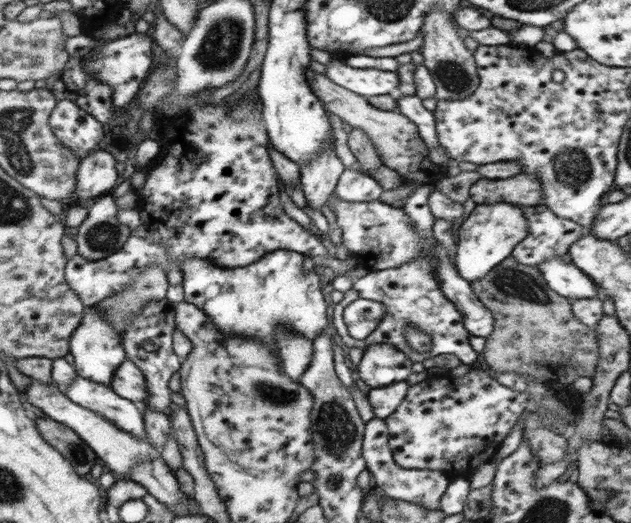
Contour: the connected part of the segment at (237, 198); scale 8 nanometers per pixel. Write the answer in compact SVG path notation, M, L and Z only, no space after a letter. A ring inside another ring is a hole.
M158 54L153 72L145 81L138 99L140 106L154 114L155 125L161 129L160 138L155 142L160 154L147 165L151 169L138 192L136 209L140 213L142 225L130 233L123 248L117 252L99 260L87 260L77 253L67 263L66 280L81 297L86 308L128 287L151 263L159 265L167 275L168 254L169 260L181 270L182 264L189 259L209 259L220 267L235 268L247 266L265 253L277 250L291 250L312 257L326 256L328 253L320 238L310 234L299 222L284 215L280 204L278 172L272 165L266 147L269 138L260 111L262 105L258 89L248 91L235 107L225 107L225 99L217 107L213 107L209 104L213 89L200 90L188 96L188 108L180 108L174 116L166 116L160 104L174 91L175 83L174 54ZM199 96L205 101L204 106L195 103L195 97Z

